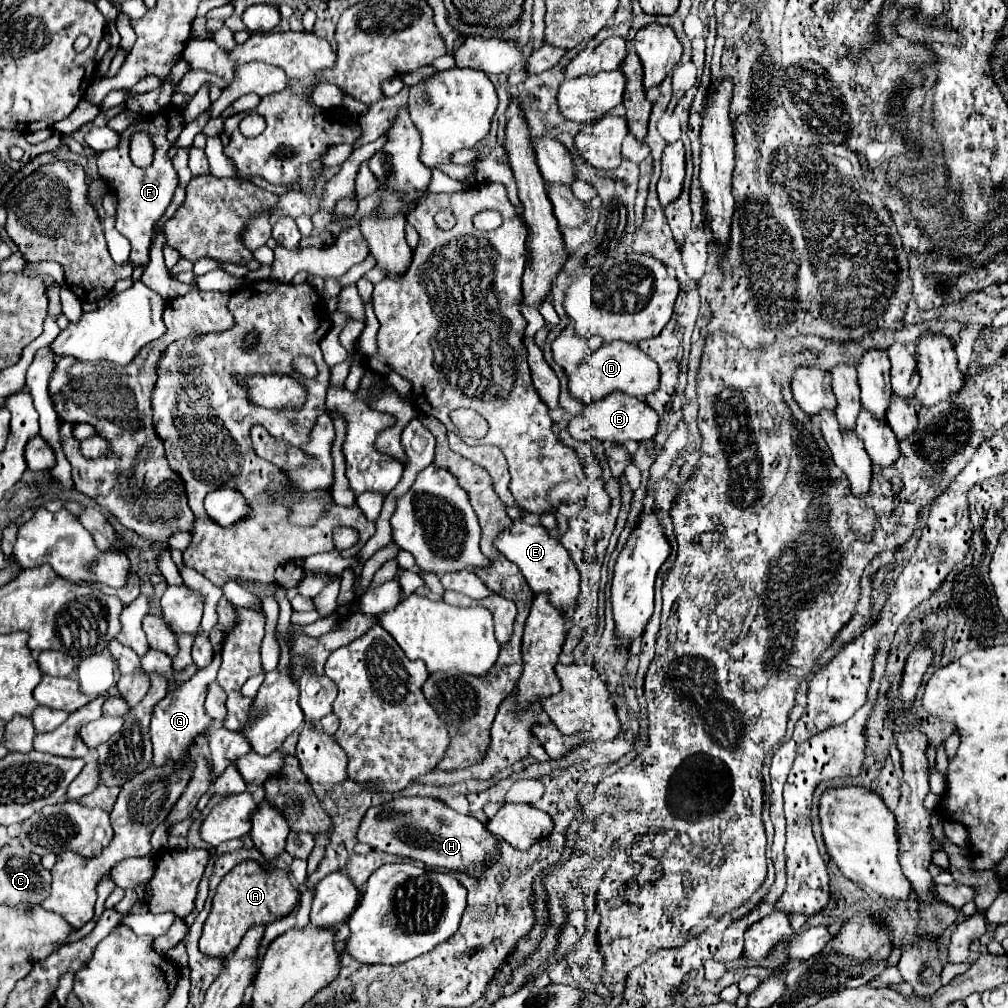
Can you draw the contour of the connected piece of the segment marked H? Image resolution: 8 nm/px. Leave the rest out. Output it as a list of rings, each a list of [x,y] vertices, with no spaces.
[[[400,797],[378,807],[370,807],[356,837],[360,843],[368,843],[372,849],[416,859],[434,869],[460,871],[474,879],[480,879],[488,865],[500,861],[502,841],[500,837],[492,835],[476,817],[460,815],[446,803],[428,797]]]

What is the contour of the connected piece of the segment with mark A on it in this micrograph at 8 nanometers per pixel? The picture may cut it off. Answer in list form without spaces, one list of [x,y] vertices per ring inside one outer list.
[[[244,861],[226,873],[216,889],[212,909],[200,937],[200,951],[206,957],[224,959],[232,955],[246,929],[252,925],[270,925],[292,913],[296,905],[298,889],[290,883],[290,875],[284,871],[266,871],[256,861]]]

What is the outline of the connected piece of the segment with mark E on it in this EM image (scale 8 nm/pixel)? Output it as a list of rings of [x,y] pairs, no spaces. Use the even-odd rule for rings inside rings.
[[[522,519],[514,521],[512,527],[508,527],[504,533],[500,533],[500,537],[496,537],[494,545],[508,561],[518,565],[518,569],[522,571],[522,575],[534,595],[546,593],[552,607],[556,607],[564,613],[570,613],[578,607],[580,571],[576,569],[572,557],[562,547],[562,543],[556,537],[552,537],[544,527],[528,525]]]

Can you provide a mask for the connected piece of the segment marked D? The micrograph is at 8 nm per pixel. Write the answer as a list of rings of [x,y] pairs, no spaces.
[[[612,341],[612,343],[604,343],[598,351],[588,355],[584,363],[580,363],[578,371],[570,375],[568,389],[576,399],[584,403],[592,403],[592,401],[600,401],[612,391],[622,391],[626,395],[646,399],[646,395],[654,393],[658,385],[660,385],[660,369],[656,361],[652,361],[638,345],[626,341]]]

